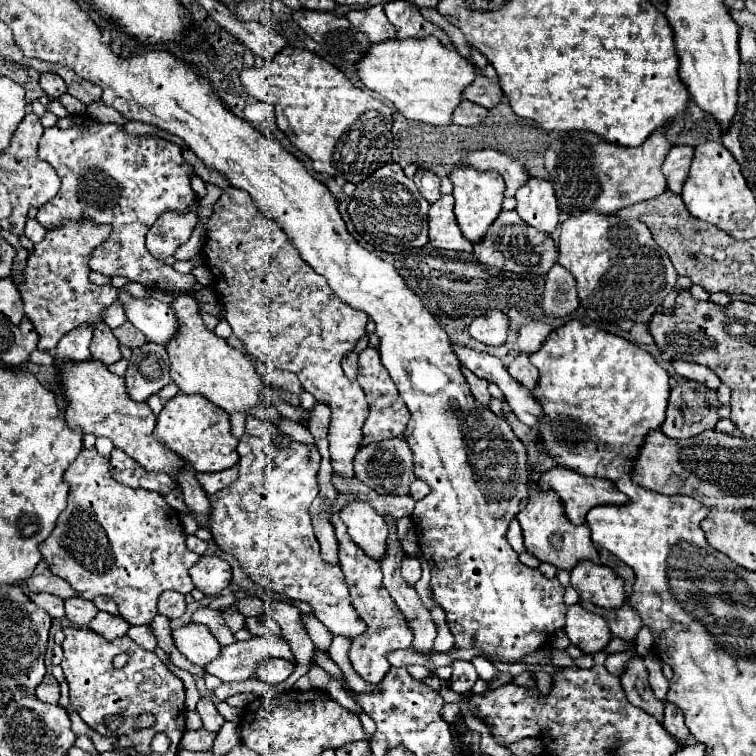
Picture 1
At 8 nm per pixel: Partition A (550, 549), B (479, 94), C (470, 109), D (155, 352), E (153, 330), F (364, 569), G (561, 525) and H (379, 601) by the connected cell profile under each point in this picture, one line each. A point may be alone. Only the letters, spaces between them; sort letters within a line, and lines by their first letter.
A G
B
C
D
E
F H

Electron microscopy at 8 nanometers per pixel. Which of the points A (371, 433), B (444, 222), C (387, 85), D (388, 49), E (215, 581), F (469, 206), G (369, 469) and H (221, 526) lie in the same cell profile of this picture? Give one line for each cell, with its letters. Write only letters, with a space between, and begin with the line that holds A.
A
B
C D
E
F
G
H

